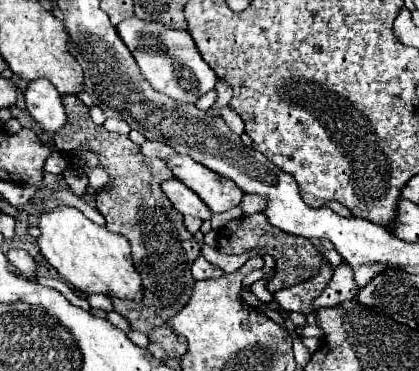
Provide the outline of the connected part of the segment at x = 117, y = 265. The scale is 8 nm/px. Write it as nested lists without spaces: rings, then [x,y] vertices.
[[[74,207],[44,209],[38,215],[40,237],[36,239],[40,255],[82,293],[104,293],[122,299],[142,297],[142,281],[130,257],[130,243],[120,233],[110,233],[106,227],[92,223]]]

